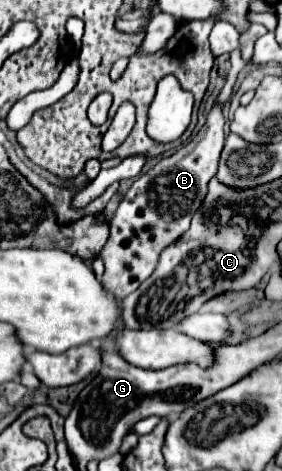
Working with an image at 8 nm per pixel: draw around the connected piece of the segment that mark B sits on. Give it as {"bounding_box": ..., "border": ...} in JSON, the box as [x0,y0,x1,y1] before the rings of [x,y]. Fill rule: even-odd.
{"bounding_box":[100,106,224,302],"border":[[[214,106],[206,124],[192,138],[192,142],[162,158],[146,174],[138,176],[124,194],[110,220],[108,242],[100,250],[100,258],[106,268],[102,274],[102,286],[118,302],[132,294],[154,272],[162,250],[190,228],[192,216],[198,212],[204,196],[208,194],[208,182],[216,176],[222,148],[224,116],[222,108]]]}

